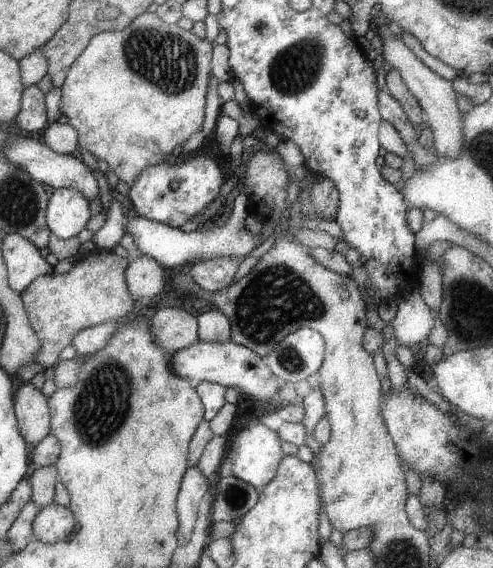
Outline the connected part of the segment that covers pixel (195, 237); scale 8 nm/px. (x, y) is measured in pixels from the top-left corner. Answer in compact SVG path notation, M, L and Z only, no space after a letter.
M240 192L232 202L232 212L226 218L224 224L201 230L200 227L191 232L183 232L178 227L174 228L161 222L151 221L144 217L124 218L124 232L132 236L136 248L143 255L150 256L162 268L182 268L184 264L194 264L200 260L210 260L210 258L240 258L244 259L247 254L258 245L257 236L246 230L244 220L248 212L248 198L246 194Z

